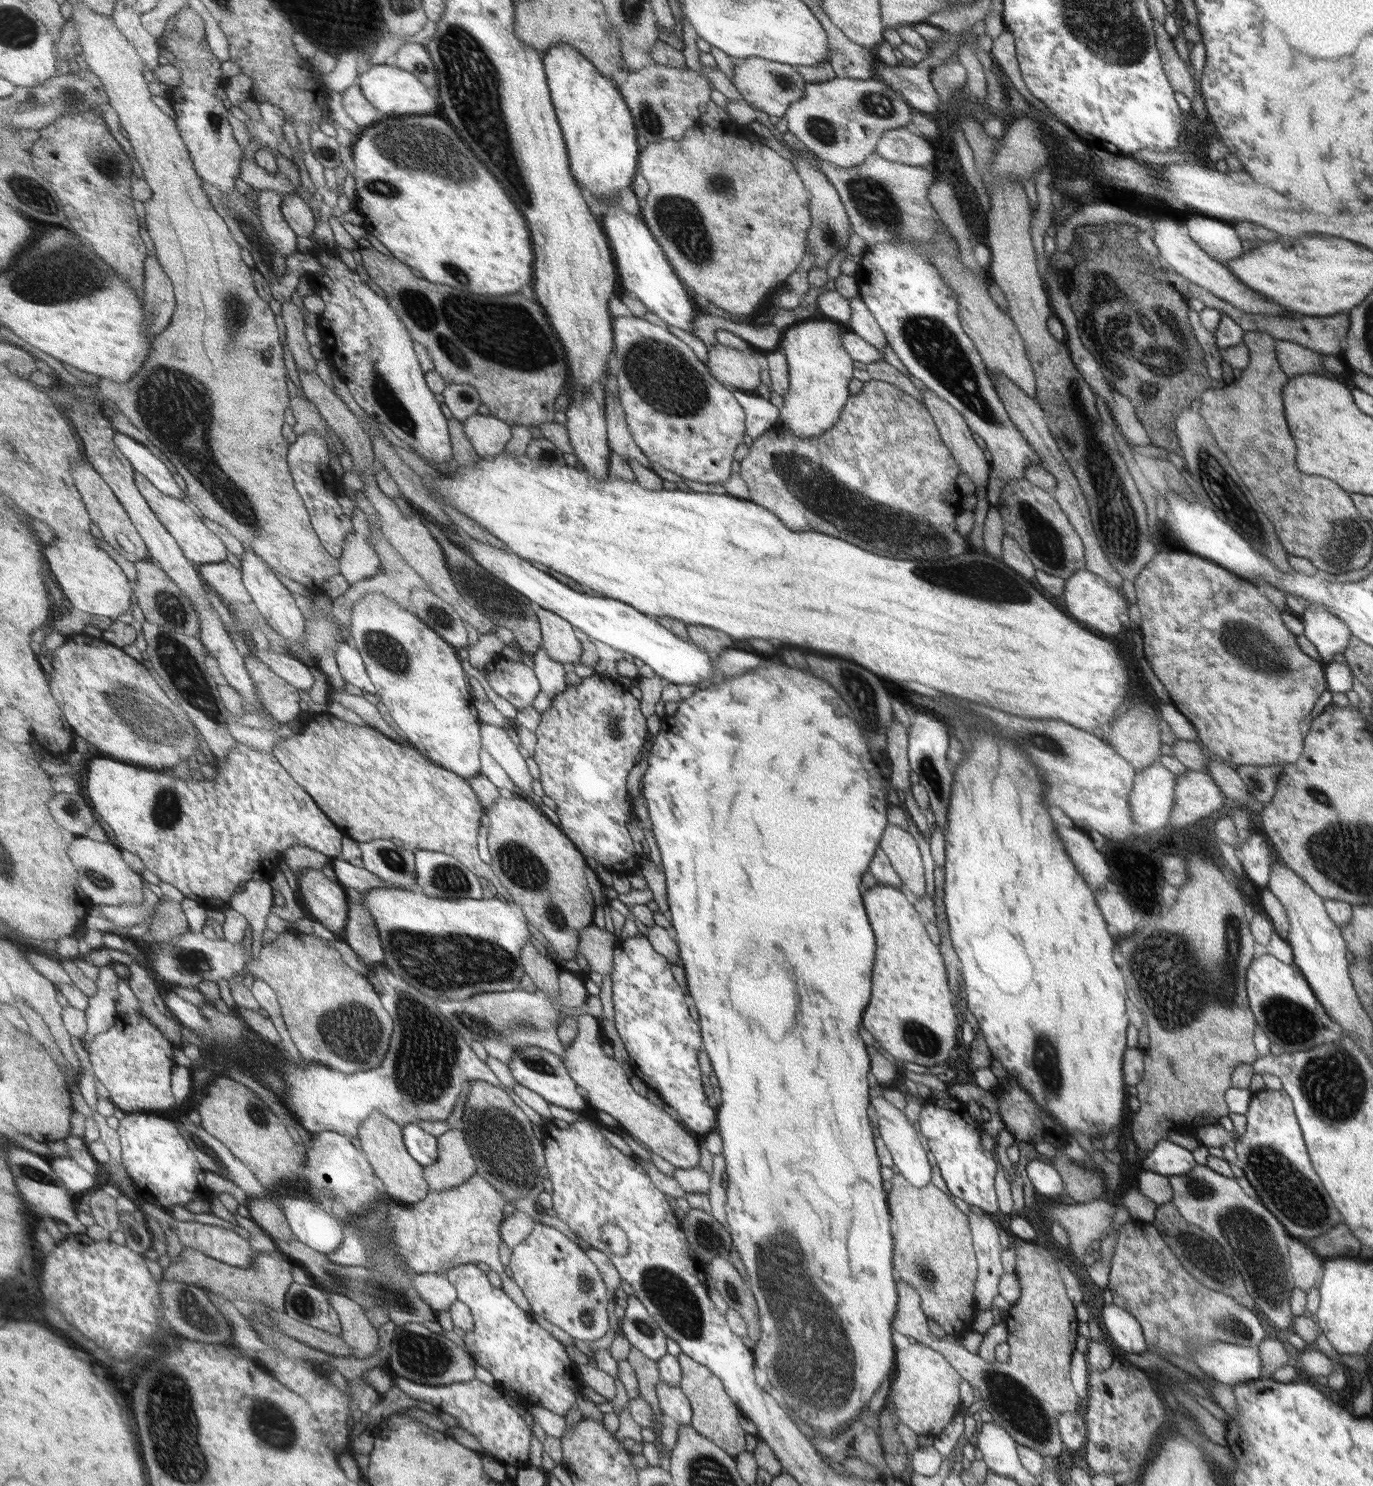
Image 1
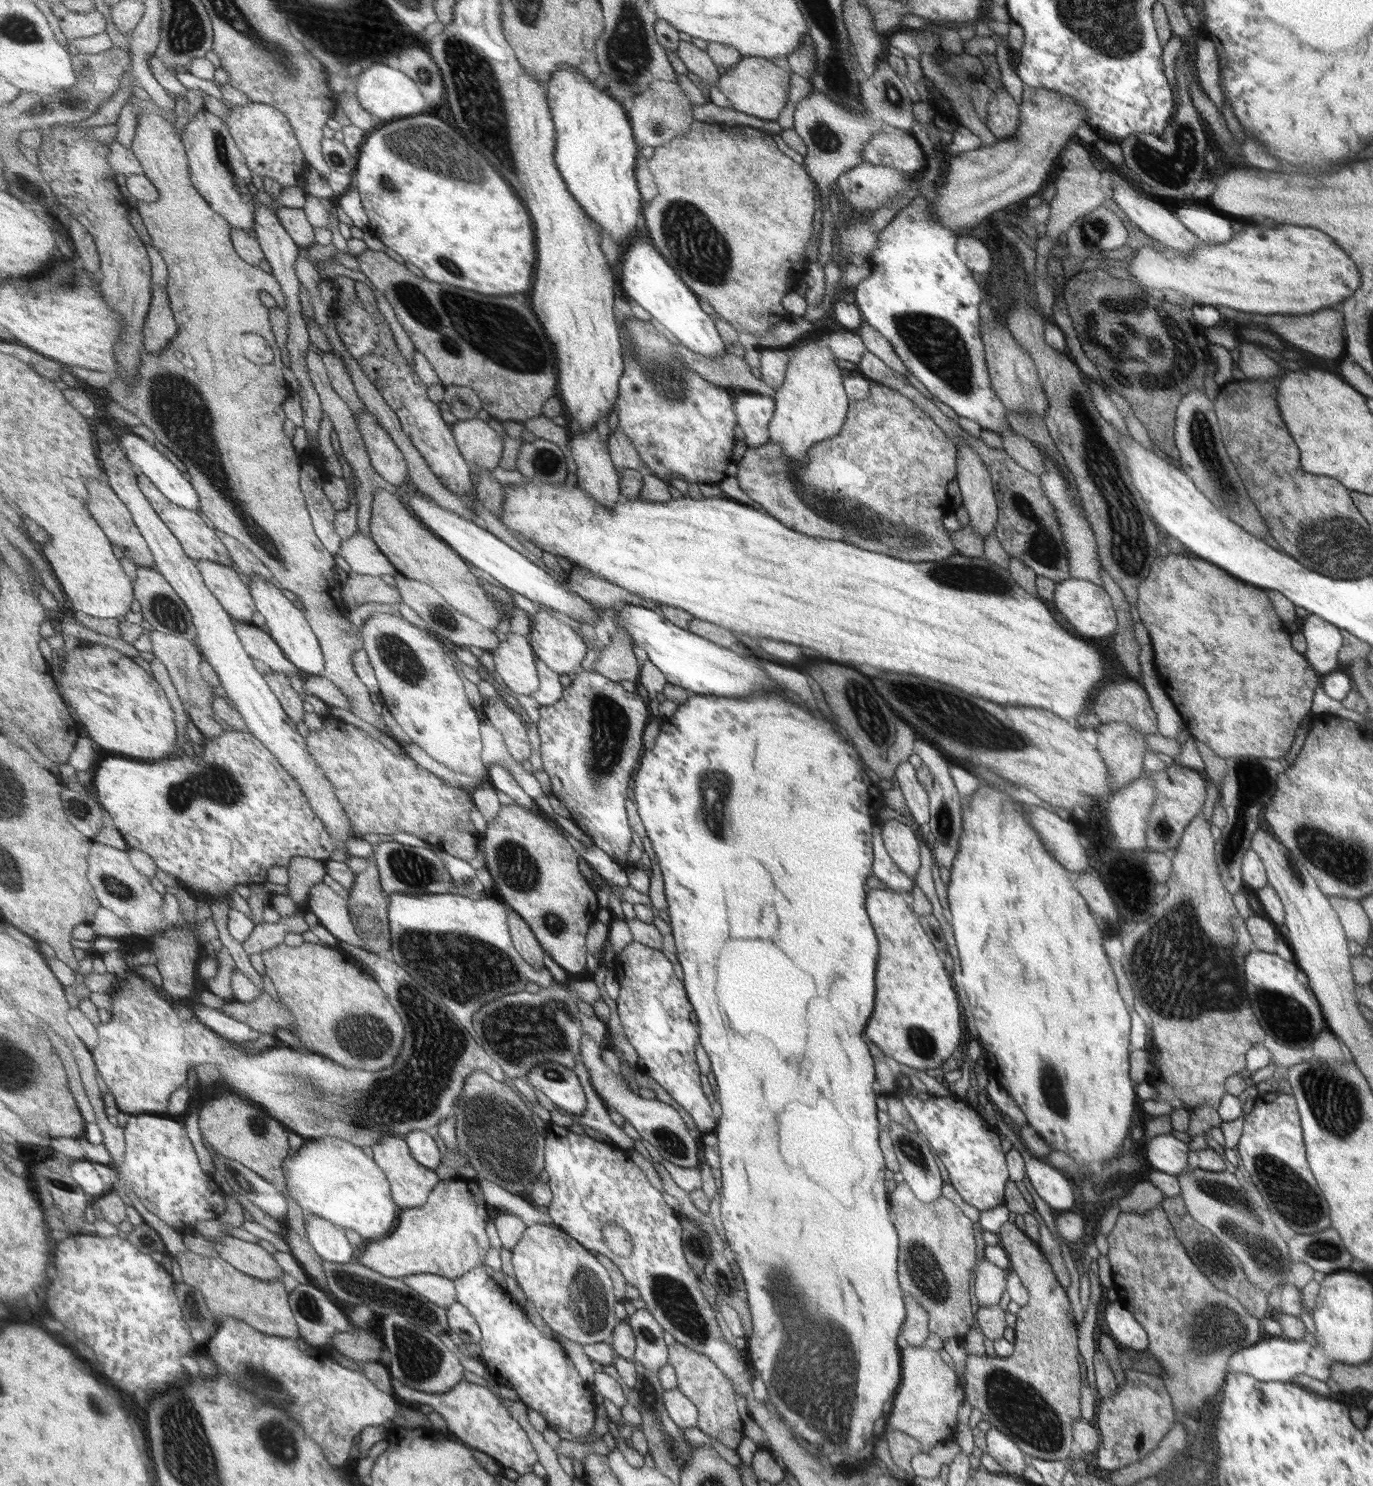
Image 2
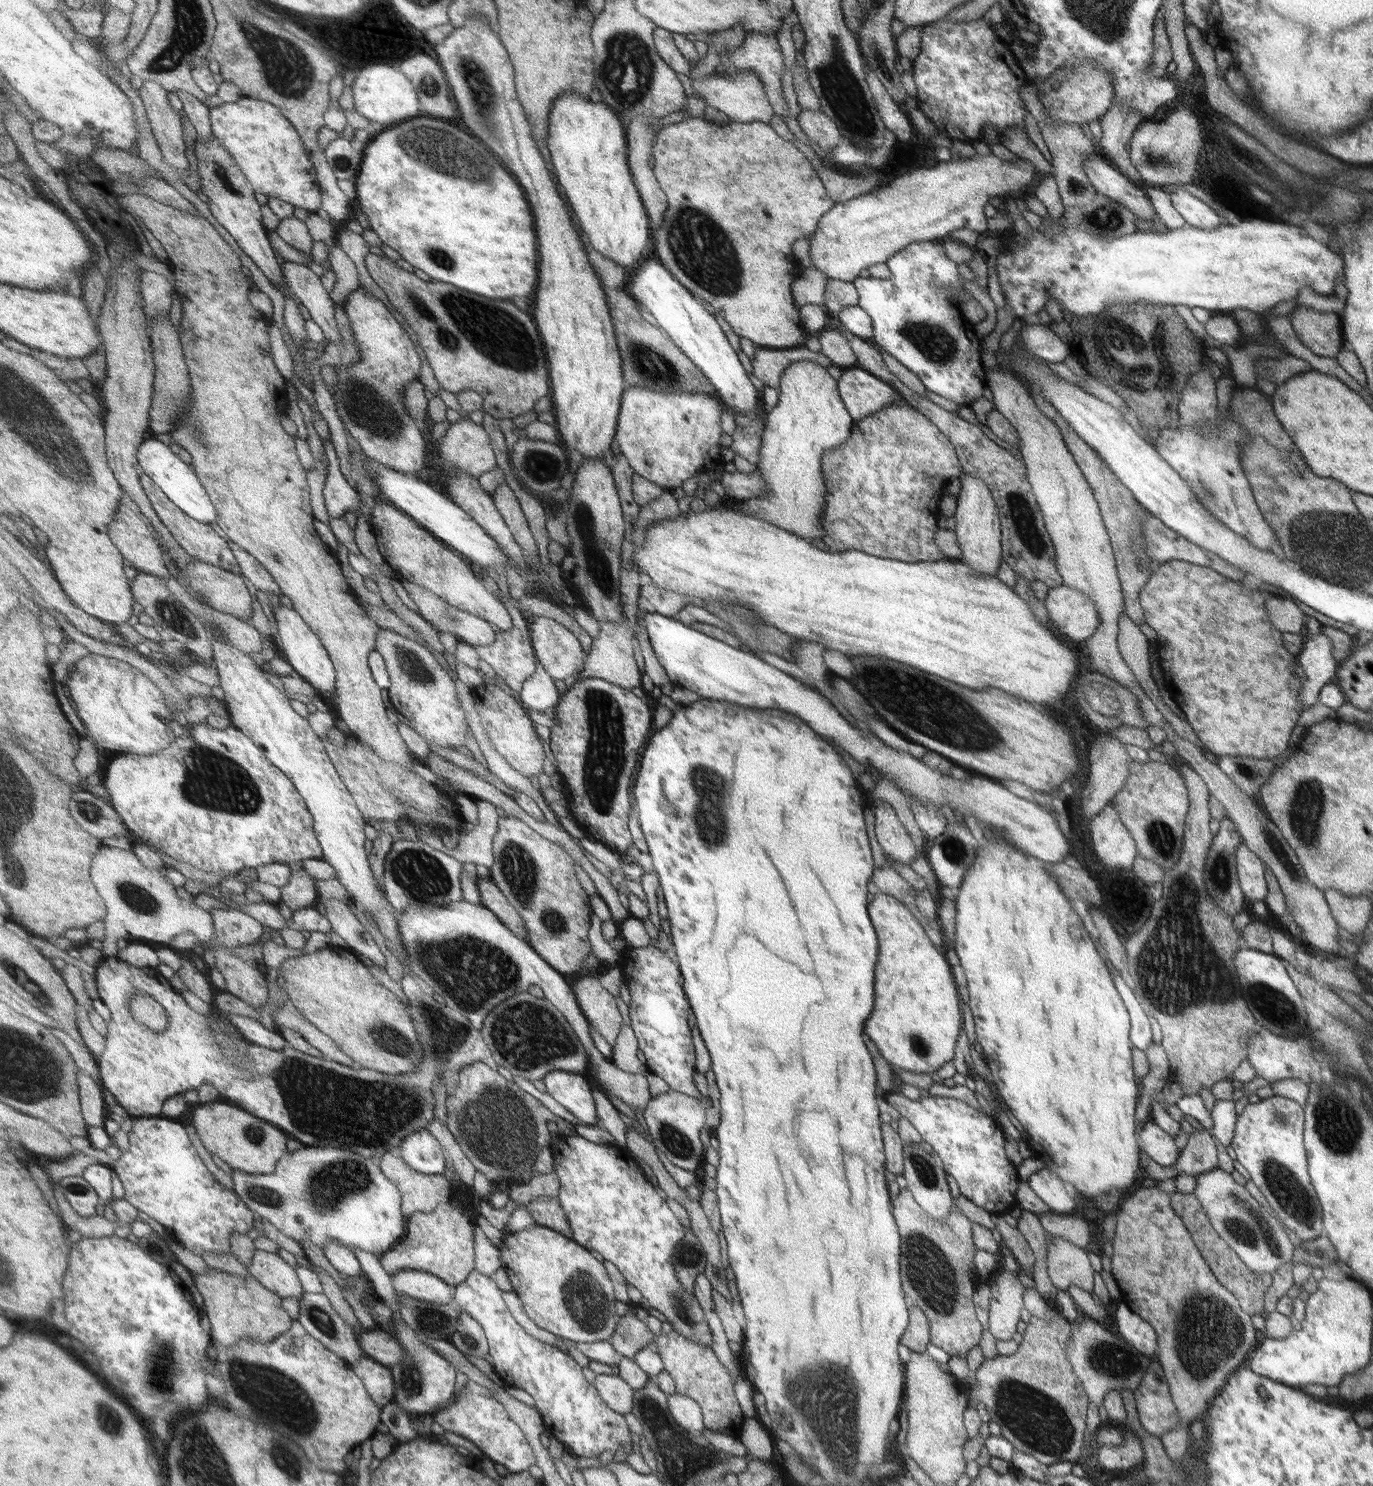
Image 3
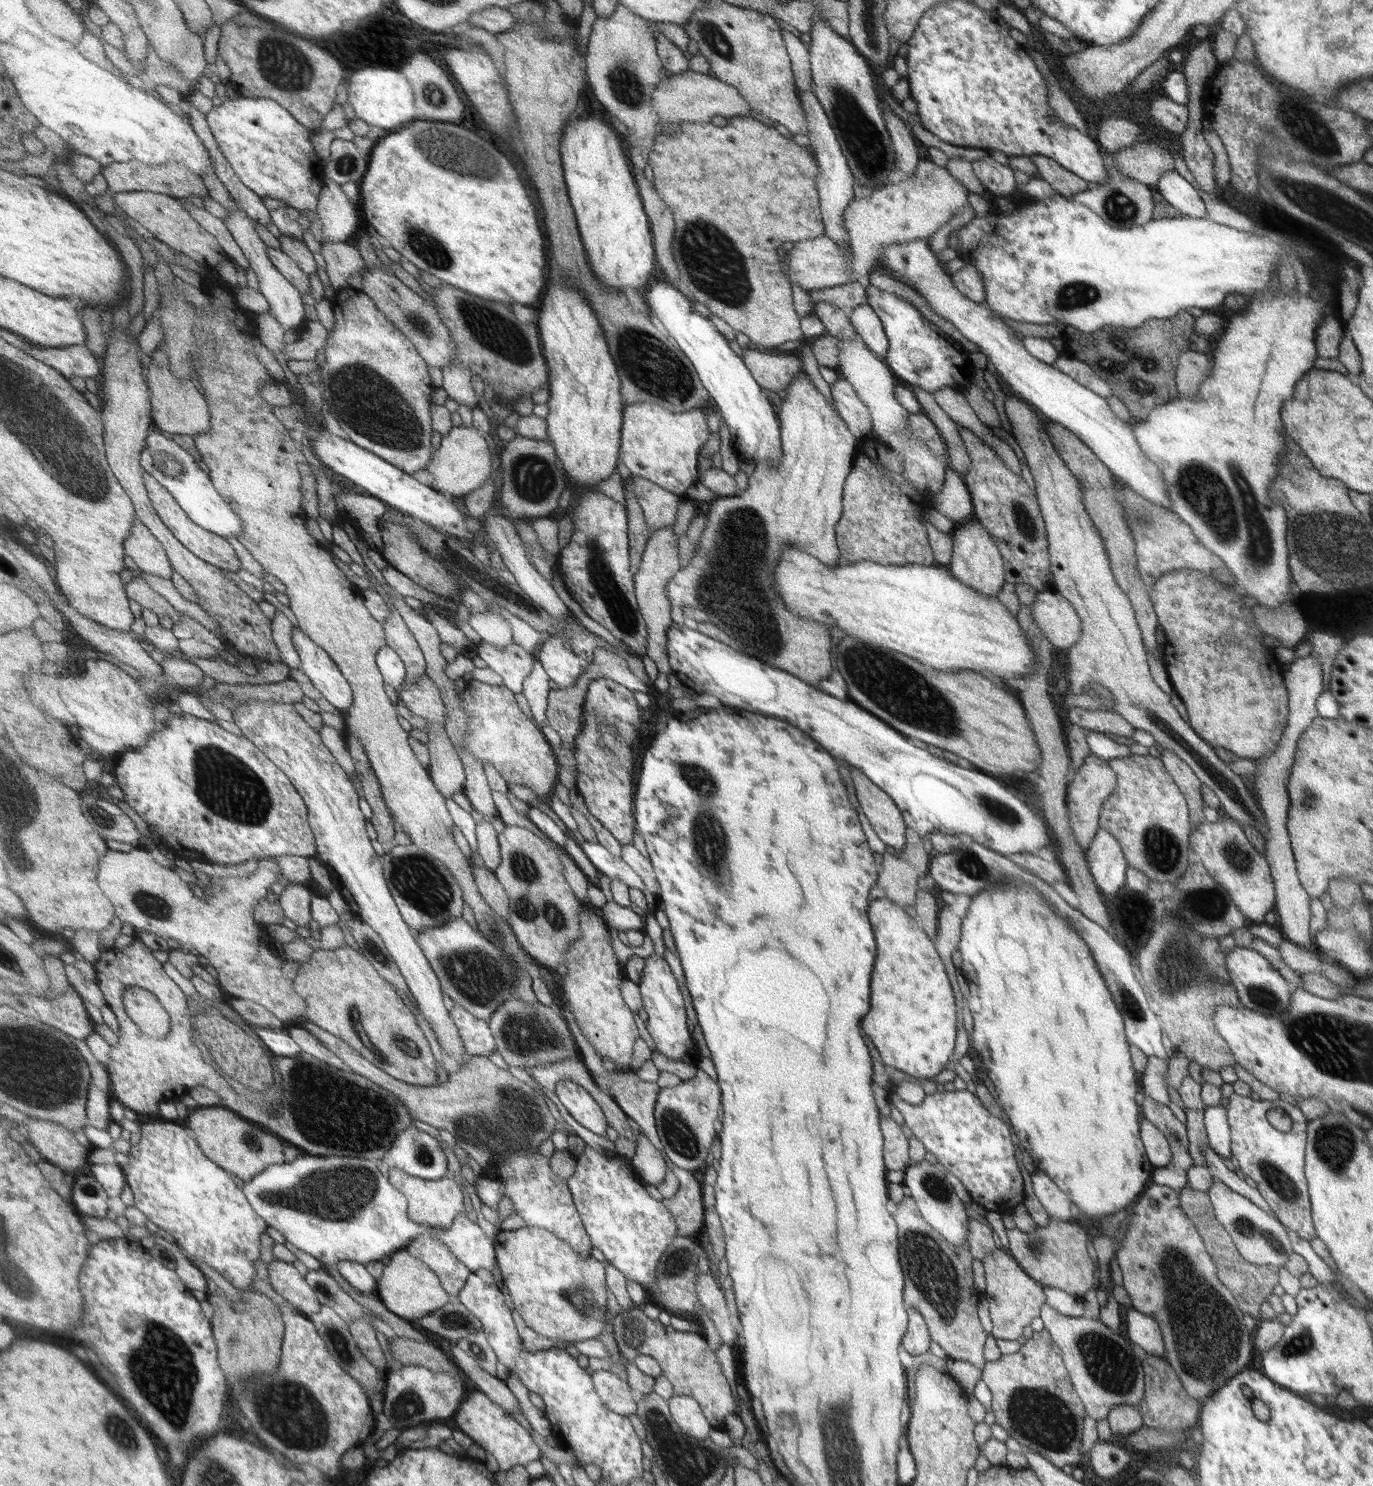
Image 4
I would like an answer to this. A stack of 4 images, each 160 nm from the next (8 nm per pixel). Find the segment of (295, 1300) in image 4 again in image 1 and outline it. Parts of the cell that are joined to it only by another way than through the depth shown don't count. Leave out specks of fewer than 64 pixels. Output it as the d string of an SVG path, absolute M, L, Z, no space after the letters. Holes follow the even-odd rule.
M143 1201L138 1207L142 1212L152 1214L160 1222L163 1228L167 1229L168 1226L172 1226L172 1229L175 1229L180 1234L185 1247L194 1248L207 1256L215 1257L217 1260L241 1268L252 1265L252 1262L254 1261L254 1256L257 1254L257 1251L250 1247L251 1243L248 1240L241 1238L233 1229L222 1226L206 1225L199 1221L177 1221L175 1218L171 1217L170 1214L166 1214L162 1207L149 1202Z

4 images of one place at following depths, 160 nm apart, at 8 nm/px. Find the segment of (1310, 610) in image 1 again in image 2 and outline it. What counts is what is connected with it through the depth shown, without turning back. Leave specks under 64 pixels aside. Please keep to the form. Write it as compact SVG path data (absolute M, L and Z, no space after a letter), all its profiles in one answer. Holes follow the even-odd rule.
M1309 614L1303 618L1299 632L1306 640L1303 656L1312 666L1313 672L1321 676L1333 672L1344 642L1340 628L1321 617Z

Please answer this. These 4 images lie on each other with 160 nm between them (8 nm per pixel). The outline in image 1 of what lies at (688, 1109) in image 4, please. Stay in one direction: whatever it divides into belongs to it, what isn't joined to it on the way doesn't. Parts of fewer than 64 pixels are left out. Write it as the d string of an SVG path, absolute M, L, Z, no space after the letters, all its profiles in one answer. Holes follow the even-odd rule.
M590 1013L581 1019L578 1035L572 1040L571 1045L565 1048L565 1067L573 1081L585 1093L588 1105L593 1110L602 1110L616 1119L627 1132L636 1139L644 1142L651 1151L673 1165L676 1169L690 1170L701 1165L701 1150L699 1142L689 1135L685 1126L671 1118L665 1110L651 1104L647 1098L639 1096L625 1075L625 1068L621 1062L609 1058L603 1052L604 1037L601 1020L593 1018Z

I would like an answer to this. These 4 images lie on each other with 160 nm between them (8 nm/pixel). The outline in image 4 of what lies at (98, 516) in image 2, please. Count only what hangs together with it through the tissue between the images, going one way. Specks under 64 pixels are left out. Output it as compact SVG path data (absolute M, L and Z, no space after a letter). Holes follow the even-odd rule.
M136 516L131 536L125 542L125 551L141 571L157 577L172 580L175 570L168 558L164 545L142 524Z

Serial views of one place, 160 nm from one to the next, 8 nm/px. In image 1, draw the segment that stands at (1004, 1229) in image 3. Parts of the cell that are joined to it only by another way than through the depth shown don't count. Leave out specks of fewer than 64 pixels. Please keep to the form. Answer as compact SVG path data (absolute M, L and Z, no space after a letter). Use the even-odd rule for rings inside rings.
M1025 1240L1012 1245L1016 1252L1015 1276L1020 1281L1020 1296L1006 1310L1007 1316L1002 1323L1008 1346L1005 1364L981 1360L980 1356L970 1353L961 1344L961 1338L950 1334L942 1337L931 1334L924 1312L921 1312L919 1294L901 1279L896 1280L897 1308L891 1325L912 1342L941 1352L968 1384L979 1391L982 1408L991 1415L991 1422L1006 1430L1016 1443L1040 1455L1057 1458L1063 1448L1056 1416L1060 1412L1075 1412L1075 1405L1079 1403L1070 1379L1070 1358L1075 1348L1078 1320L1075 1307L1066 1296L1057 1259L1043 1246Z

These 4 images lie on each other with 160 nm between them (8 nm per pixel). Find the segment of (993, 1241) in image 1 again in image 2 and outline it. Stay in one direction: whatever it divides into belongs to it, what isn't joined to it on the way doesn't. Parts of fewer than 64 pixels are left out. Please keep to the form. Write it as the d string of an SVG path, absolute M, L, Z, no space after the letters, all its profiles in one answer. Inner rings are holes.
M985 1257L975 1266L973 1296L977 1298L977 1306L995 1306L999 1303L1005 1288L1003 1269L991 1264Z

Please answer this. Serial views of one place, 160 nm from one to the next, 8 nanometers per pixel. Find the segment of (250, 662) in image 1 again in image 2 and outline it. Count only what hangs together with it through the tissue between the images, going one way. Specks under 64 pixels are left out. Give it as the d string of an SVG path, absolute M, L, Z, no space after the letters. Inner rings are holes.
M272 670L266 672L264 678L273 693L276 694L277 699L280 700L289 718L295 723L300 723L303 720L303 714L305 714L305 710L303 710L304 700L299 698L298 691L292 686L292 682L287 678L287 675Z

